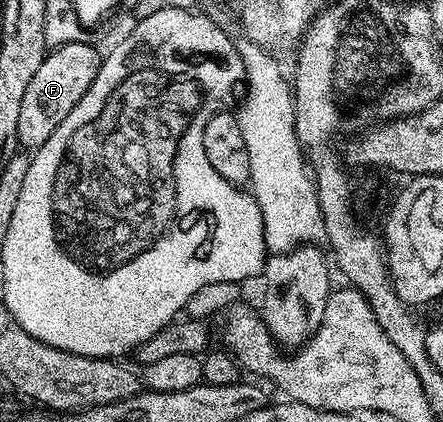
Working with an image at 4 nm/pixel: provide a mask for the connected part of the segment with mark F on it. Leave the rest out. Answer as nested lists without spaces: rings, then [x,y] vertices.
[[[91,41],[64,42],[61,46],[49,49],[44,55],[38,72],[30,79],[22,95],[22,109],[18,116],[18,143],[25,151],[34,152],[50,136],[54,136],[54,128],[74,112],[78,100],[86,96],[90,84],[94,84],[94,76],[98,76],[102,61],[101,51],[92,47]]]

